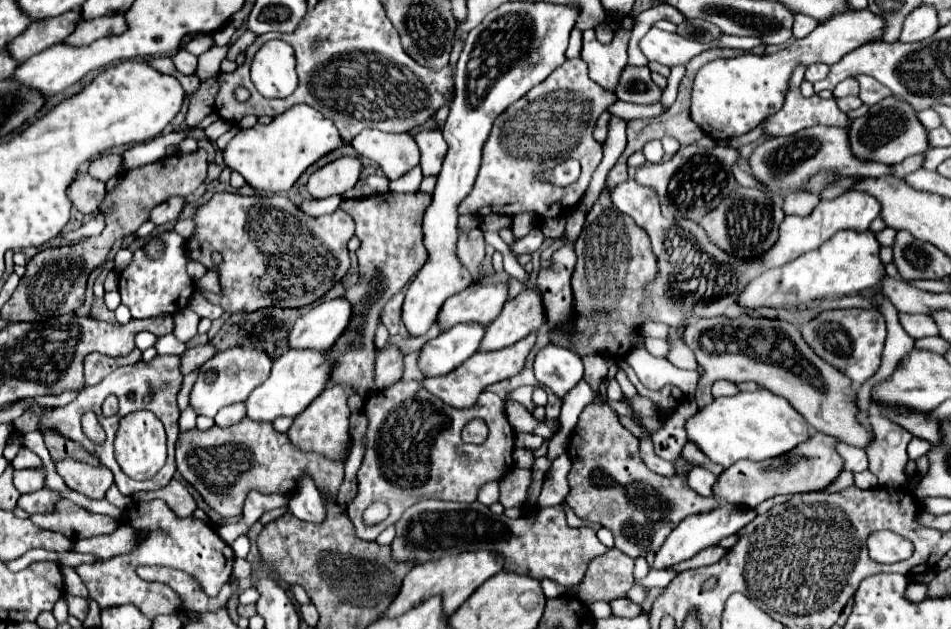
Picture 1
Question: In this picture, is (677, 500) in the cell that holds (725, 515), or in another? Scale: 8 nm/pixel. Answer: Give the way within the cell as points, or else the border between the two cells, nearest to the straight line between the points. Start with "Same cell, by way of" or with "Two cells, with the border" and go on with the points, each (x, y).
Two cells, with the border (656, 552), (661, 548), (665, 539), (671, 534), (671, 531), (683, 519), (691, 515), (700, 515), (713, 511), (713, 509), (720, 507), (721, 503)

